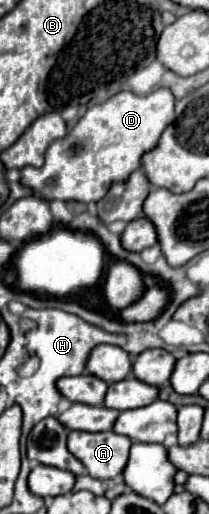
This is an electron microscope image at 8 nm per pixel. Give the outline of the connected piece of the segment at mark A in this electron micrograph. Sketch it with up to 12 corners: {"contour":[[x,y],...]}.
{"contour":[[71,431],[67,447],[91,477],[123,471],[131,439],[113,431]]}

